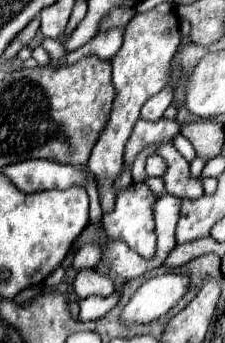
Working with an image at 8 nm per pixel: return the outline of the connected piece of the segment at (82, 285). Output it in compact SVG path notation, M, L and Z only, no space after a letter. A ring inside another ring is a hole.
M87 269L87 271L79 271L77 279L73 283L75 293L85 299L89 295L99 295L99 297L109 297L115 291L113 279L95 271L95 269Z

